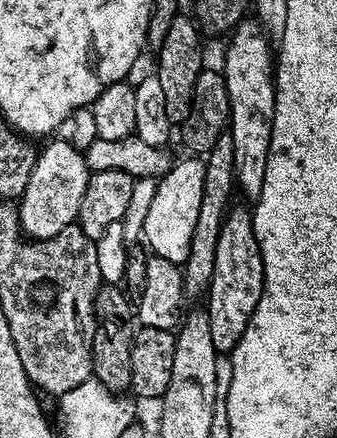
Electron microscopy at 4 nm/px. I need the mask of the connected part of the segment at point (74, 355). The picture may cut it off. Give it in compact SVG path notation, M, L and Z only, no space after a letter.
M70 226L64 228L59 234L55 234L50 240L35 240L30 239L29 245L35 250L57 250L57 252L77 252L77 268L81 272L85 272L87 276L87 298L81 300L81 312L77 312L83 322L85 322L85 336L81 338L73 338L75 340L75 348L73 350L63 350L63 356L61 358L51 358L51 362L57 362L57 360L63 360L63 364L43 364L43 366L29 366L29 360L27 360L27 374L29 380L36 386L42 393L54 392L54 394L60 394L71 390L75 386L79 386L85 380L90 379L92 368L92 340L94 332L94 304L96 302L96 294L102 288L103 281L99 274L99 258L97 257L97 245L94 241L87 238L87 234L83 234L83 230L80 226Z

